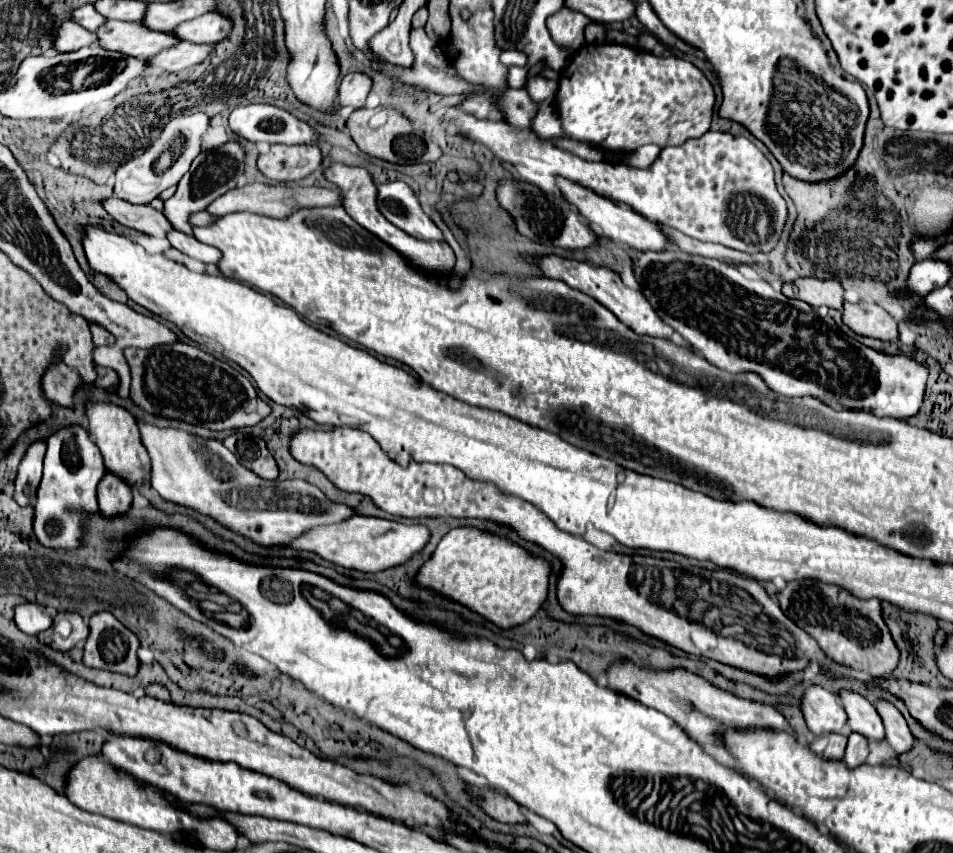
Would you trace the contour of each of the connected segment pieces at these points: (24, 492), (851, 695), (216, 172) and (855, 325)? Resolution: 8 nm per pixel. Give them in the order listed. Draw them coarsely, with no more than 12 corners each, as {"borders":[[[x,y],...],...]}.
{"borders":[[[45,442],[29,446],[15,480],[15,502],[35,504]],[[853,690],[839,694],[851,732],[885,738],[881,716]],[[229,140],[201,152],[163,204],[173,230],[235,188],[245,148]],[[845,302],[843,322],[857,334],[897,340],[897,322],[871,302]]]}

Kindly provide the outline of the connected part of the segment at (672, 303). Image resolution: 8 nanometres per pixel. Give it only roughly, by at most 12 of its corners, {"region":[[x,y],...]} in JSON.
{"region":[[641,252],[641,292],[707,362],[833,410],[911,418],[929,370],[765,280]]}

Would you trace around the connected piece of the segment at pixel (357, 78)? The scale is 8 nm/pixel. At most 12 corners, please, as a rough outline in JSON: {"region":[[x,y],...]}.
{"region":[[351,72],[339,84],[343,106],[365,106],[371,78]]}

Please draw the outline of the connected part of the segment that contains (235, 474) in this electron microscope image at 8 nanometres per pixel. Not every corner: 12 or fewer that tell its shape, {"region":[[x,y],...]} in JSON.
{"region":[[139,430],[151,486],[261,546],[355,516],[219,440]]}

